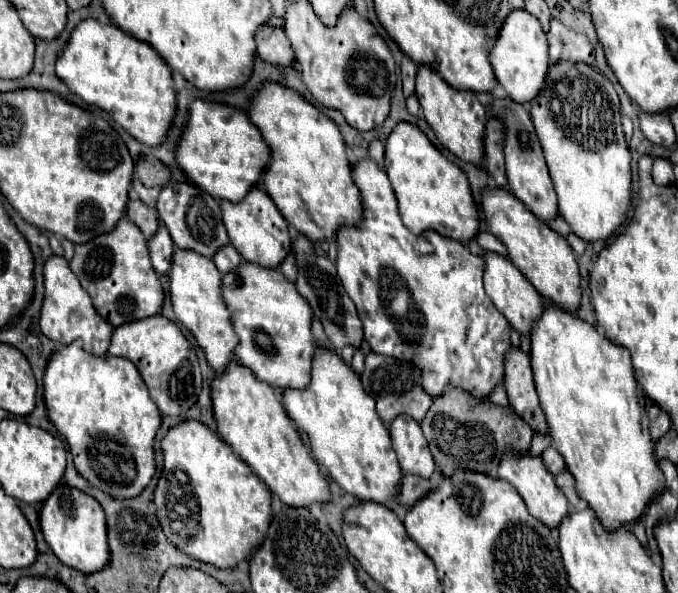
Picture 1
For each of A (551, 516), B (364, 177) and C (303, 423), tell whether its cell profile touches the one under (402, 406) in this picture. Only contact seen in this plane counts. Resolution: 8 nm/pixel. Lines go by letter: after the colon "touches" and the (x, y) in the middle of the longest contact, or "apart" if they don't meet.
A: apart
B: touches (411, 363)
C: touches (374, 401)

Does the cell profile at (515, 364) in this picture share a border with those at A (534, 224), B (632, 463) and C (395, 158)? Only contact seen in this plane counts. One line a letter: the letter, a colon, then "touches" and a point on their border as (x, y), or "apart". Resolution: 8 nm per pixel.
A: apart
B: touches (537, 394)
C: apart

